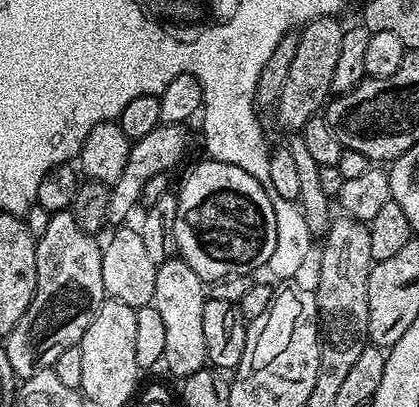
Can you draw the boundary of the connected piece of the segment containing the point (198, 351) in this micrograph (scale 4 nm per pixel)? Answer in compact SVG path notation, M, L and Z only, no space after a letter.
M173 257L155 268L155 283L150 301L157 308L157 312L161 312L161 320L165 324L163 362L176 374L176 379L188 378L193 372L208 365L205 328L201 328L201 316L205 312L207 300L203 279L182 258Z

